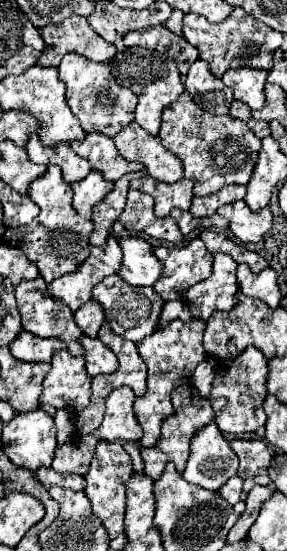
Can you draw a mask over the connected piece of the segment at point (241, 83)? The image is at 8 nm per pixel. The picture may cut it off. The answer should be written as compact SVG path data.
M234 67L224 73L222 81L234 91L234 99L244 101L250 109L262 109L266 77L268 77L268 71L262 71L262 69Z

